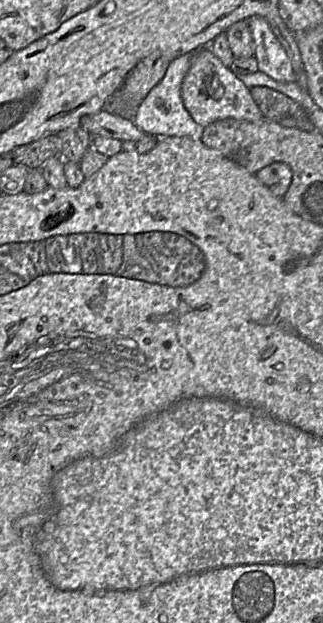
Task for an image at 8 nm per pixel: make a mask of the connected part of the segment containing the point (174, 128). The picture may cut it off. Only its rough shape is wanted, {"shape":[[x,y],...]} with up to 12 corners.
{"shape":[[195,52],[173,59],[132,120],[157,138],[201,139],[181,97]]}

